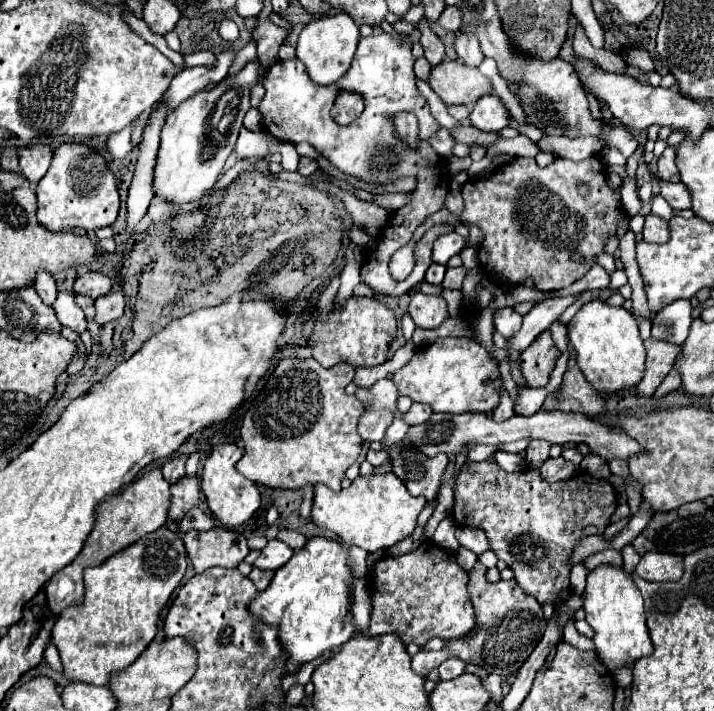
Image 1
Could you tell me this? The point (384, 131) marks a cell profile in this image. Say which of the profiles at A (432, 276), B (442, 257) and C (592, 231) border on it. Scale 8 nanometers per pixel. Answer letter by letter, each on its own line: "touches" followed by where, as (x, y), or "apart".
A: touches (427, 270)
B: touches (435, 241)
C: touches (415, 245)

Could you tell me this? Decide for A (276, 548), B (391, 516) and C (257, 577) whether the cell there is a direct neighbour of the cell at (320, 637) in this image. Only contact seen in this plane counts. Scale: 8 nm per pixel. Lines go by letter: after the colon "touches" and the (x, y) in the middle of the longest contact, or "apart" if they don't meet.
A: touches (286, 562)
B: touches (341, 542)
C: touches (269, 583)

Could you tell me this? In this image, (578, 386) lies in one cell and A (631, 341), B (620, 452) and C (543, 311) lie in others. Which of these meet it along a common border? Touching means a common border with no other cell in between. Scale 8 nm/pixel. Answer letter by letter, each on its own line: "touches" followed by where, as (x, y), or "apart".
A: touches (586, 378)
B: touches (567, 412)
C: apart

